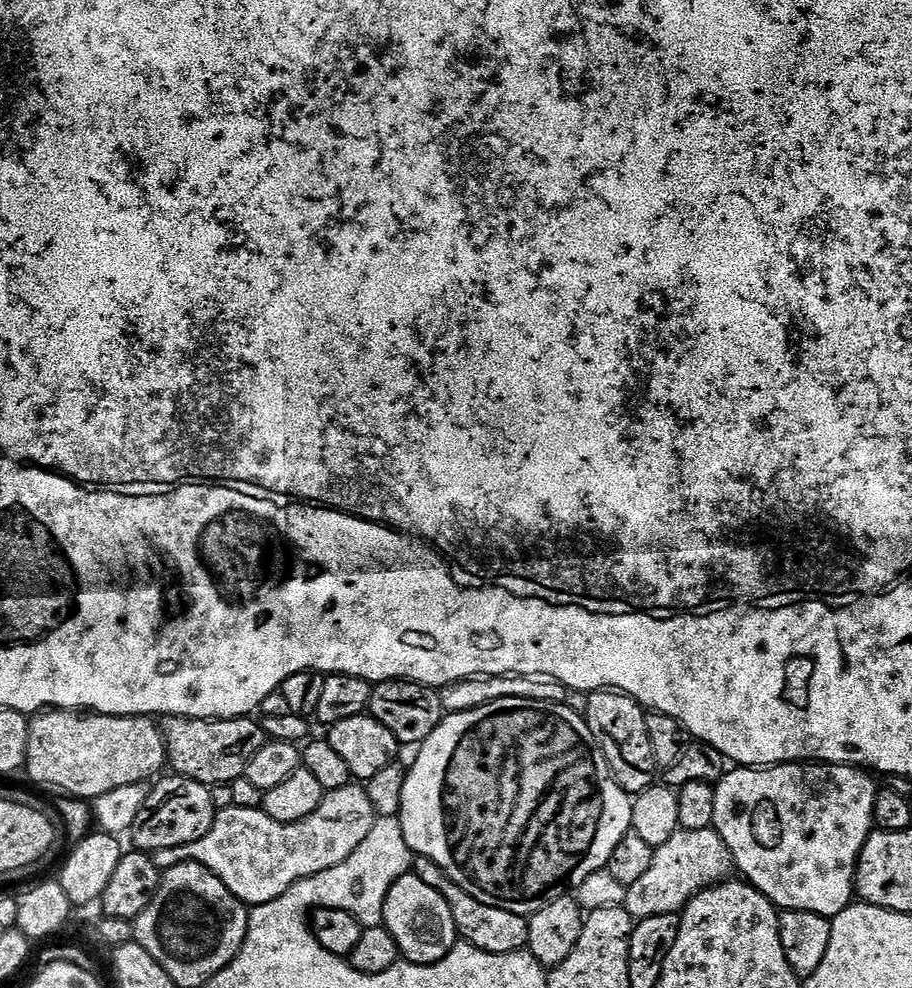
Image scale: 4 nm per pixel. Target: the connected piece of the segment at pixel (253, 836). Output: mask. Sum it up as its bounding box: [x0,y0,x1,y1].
[155,782,378,904]

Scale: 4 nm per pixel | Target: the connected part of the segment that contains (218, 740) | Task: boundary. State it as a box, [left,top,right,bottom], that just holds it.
[162,716,266,784]

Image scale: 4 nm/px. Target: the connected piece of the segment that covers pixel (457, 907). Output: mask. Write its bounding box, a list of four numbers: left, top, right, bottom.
[414,856,529,954]

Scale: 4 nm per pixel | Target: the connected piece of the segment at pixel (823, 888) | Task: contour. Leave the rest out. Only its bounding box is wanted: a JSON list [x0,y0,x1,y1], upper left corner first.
[712,762,878,918]

